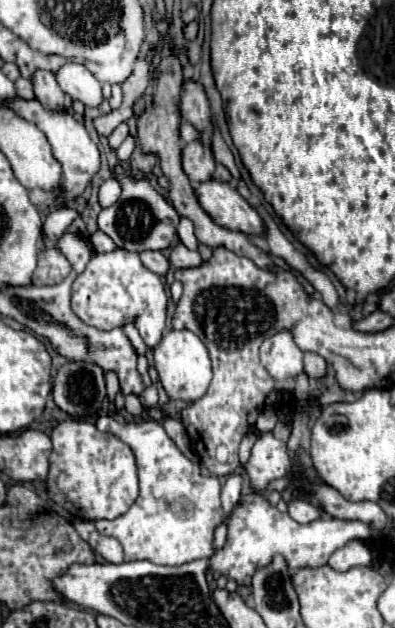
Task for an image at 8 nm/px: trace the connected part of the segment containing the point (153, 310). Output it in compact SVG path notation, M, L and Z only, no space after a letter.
M114 250L108 254L96 254L88 262L86 270L74 280L72 310L82 322L100 330L106 330L106 324L110 324L110 316L114 316L112 324L134 322L148 348L154 348L162 338L166 324L166 304L168 294L164 282L158 274L150 272L140 262L140 256L136 252Z

